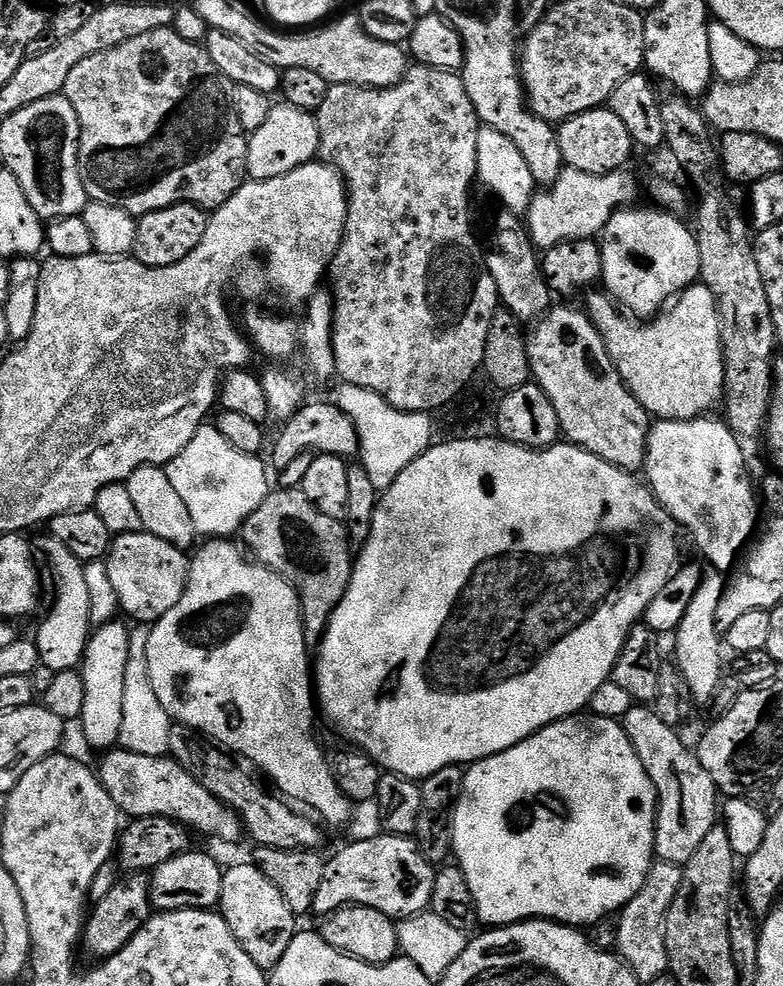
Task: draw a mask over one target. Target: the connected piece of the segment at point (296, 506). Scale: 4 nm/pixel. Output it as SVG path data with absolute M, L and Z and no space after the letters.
M280 488L269 491L262 506L250 514L242 529L243 536L248 543L247 551L259 563L279 572L296 588L304 610L304 633L308 643L319 645L333 610L340 605L350 586L354 548L347 527L341 521L326 518L299 488Z

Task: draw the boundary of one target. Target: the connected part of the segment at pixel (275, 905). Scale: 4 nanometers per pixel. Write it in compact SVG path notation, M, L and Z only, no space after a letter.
M251 862L236 864L225 871L218 911L230 926L234 938L238 938L242 950L246 950L246 954L250 954L250 958L254 958L254 962L258 962L258 966L265 970L276 968L278 962L282 962L286 946L290 946L298 931L298 917L292 913L290 906L286 906L282 893L270 883L270 878L266 878L266 874L262 874L262 870L258 870Z

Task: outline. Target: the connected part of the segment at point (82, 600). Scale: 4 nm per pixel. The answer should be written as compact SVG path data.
M44 534L34 540L34 548L42 557L47 579L48 576L52 579L52 609L49 610L48 617L41 622L40 629L34 633L34 639L39 648L40 662L56 673L75 672L83 665L86 646L94 631L89 589L83 574L85 561L77 558L70 550L70 546L58 542L58 538L50 534Z

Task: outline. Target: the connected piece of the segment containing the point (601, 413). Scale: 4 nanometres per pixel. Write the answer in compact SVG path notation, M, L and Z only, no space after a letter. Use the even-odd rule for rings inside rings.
M553 306L548 313L535 321L533 332L527 333L528 361L532 371L532 380L550 398L554 414L558 414L560 430L565 441L577 448L585 448L590 454L610 462L615 468L626 472L639 473L644 466L644 455L648 449L648 429L650 417L647 410L634 398L632 391L624 385L610 354L604 345L599 330L592 324L591 318L583 311Z

